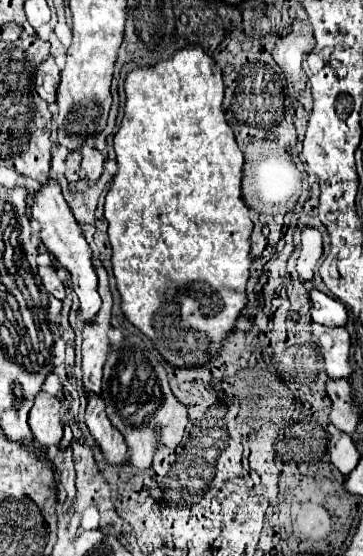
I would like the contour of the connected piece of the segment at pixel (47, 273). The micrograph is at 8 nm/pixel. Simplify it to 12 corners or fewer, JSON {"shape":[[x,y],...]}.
{"shape":[[52,265],[38,267],[44,289],[64,299],[64,285]]}

